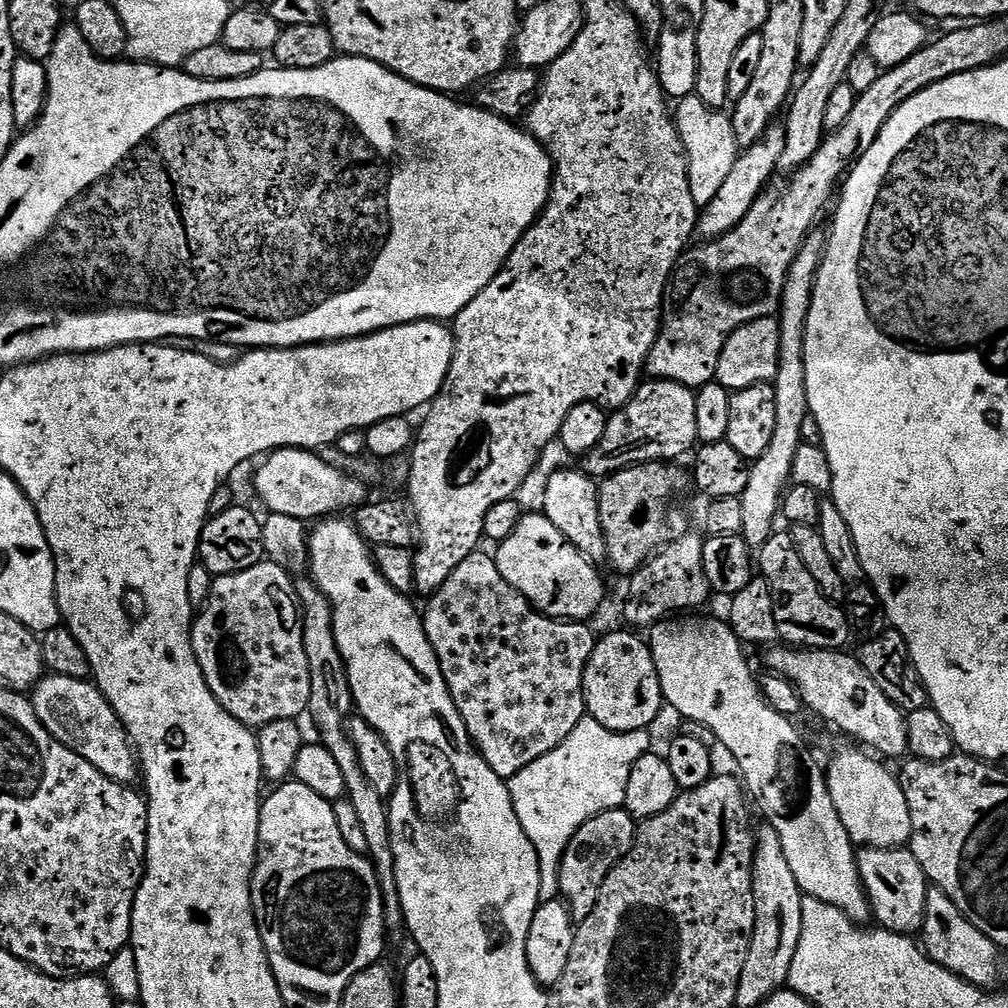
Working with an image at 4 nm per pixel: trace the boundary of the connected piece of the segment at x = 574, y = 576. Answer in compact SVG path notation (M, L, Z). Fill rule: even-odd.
M543 514L521 515L510 538L499 541L494 559L502 578L521 592L537 612L558 620L587 621L604 600L604 580L593 561L584 557Z

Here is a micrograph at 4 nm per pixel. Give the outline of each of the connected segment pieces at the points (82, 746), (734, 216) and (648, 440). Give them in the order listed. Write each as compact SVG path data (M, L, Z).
M48 674L31 689L30 699L32 709L36 711L44 729L58 742L62 742L62 746L86 758L86 762L106 774L106 778L126 785L131 785L132 779L137 779L136 749L132 747L124 723L118 714L114 714L110 702L106 702L95 683Z
M773 122L768 127L768 133L760 141L754 146L743 149L737 155L734 166L730 166L730 175L727 176L726 182L722 182L718 194L714 194L714 199L699 209L696 218L696 236L701 241L717 240L719 236L732 230L750 212L750 206L754 206L761 192L765 191L769 183L767 180L772 175L777 175L785 144L786 130L783 123Z
M653 380L641 383L636 389L635 396L624 405L617 408L608 417L606 434L602 434L602 442L594 446L588 455L583 457L582 470L587 476L593 478L603 478L613 476L616 472L621 472L623 468L630 468L634 464L654 464L657 462L676 462L693 451L697 447L698 441L698 417L694 415L694 402L696 394L693 389L687 388L685 384L679 384L673 380Z

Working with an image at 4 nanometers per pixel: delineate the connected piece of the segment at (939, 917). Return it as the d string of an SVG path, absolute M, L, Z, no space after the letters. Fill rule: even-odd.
M929 887L926 898L926 914L924 915L924 930L922 933L922 947L928 953L929 958L938 962L946 970L960 976L976 988L991 989L992 983L1000 976L1000 956L996 943L982 930L978 930L964 917L962 910L946 898L946 894L940 888Z

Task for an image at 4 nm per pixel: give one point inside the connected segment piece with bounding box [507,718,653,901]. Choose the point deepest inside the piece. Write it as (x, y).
(586, 774)

